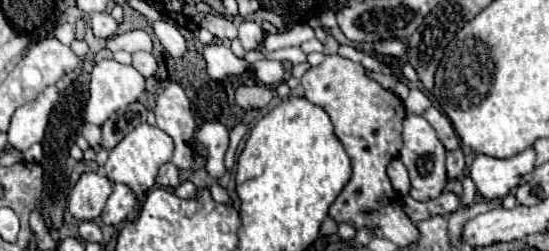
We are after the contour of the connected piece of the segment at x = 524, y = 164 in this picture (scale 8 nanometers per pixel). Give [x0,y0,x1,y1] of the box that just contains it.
[469,148,533,200]

